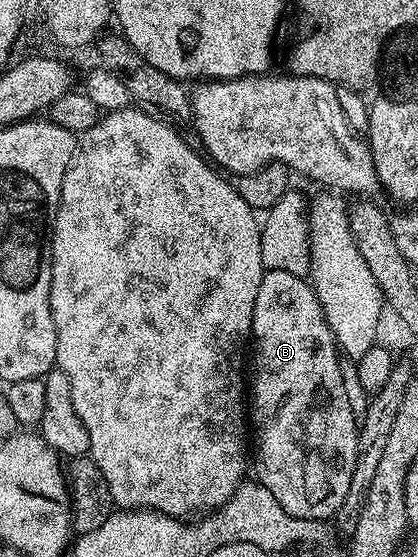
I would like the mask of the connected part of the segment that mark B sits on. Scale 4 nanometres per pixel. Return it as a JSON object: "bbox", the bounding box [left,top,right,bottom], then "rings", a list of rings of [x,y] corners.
{"bbox":[250,269,358,519],"rings":[[[265,269],[262,284],[258,284],[258,296],[254,299],[250,339],[250,422],[254,427],[254,470],[256,466],[255,477],[260,485],[265,486],[274,496],[274,500],[278,500],[278,504],[282,504],[282,508],[286,508],[286,512],[290,512],[290,516],[295,518],[331,519],[342,507],[350,489],[351,474],[355,466],[358,415],[352,410],[353,399],[348,399],[348,394],[344,391],[344,374],[340,371],[339,361],[341,362],[341,359],[338,357],[336,341],[326,324],[322,304],[312,288],[311,281],[290,272]]]}

